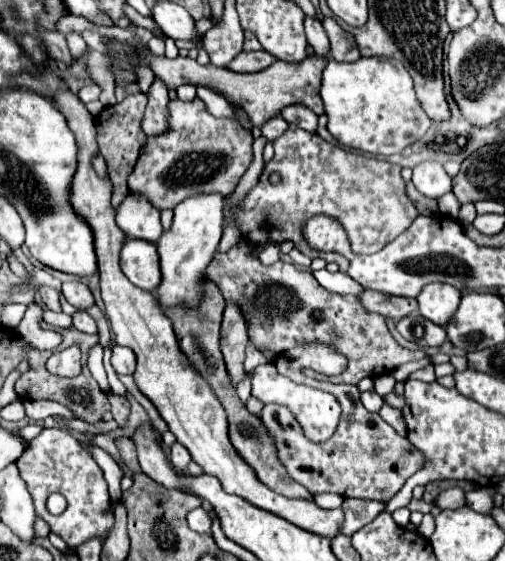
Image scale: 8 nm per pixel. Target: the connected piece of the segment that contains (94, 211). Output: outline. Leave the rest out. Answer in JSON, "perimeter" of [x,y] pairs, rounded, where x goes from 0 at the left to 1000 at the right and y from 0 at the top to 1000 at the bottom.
{"perimeter":[[[40,62],[36,73],[59,94],[59,102],[71,112],[87,112],[83,130],[75,137],[40,134],[36,137],[36,155],[51,155],[51,159],[63,159],[79,169],[103,173],[103,180],[127,201],[127,209],[135,216],[135,226],[139,230],[150,226],[150,230],[162,234],[162,237],[147,237],[150,255],[158,262],[158,287],[154,287],[154,305],[143,319],[143,355],[139,358],[147,362],[147,373],[178,398],[178,405],[186,412],[186,437],[190,437],[194,480],[198,480],[202,537],[210,544],[210,561],[218,569],[222,594],[230,597],[230,611],[246,615],[246,619],[257,619],[273,636],[273,654],[265,661],[265,679],[269,679],[273,693],[309,722],[309,729],[317,733],[317,740],[333,754],[333,765],[349,775],[352,790],[360,790],[376,804],[380,822],[388,822],[404,836],[404,843],[432,850],[448,879],[471,882],[471,886],[495,893],[499,900],[507,900],[515,907],[539,911],[543,918],[550,918],[550,922],[558,922],[558,925],[566,925],[566,929],[574,929],[574,932],[582,932],[582,936],[590,936],[606,947],[618,947],[634,957],[653,957],[657,961],[661,954],[673,950],[673,939],[677,939],[677,929],[681,929],[681,911],[677,907],[657,907],[657,911],[634,907],[614,889],[558,886],[558,882],[535,875],[527,865],[519,865],[511,857],[503,840],[475,818],[475,811],[459,797],[459,790],[451,783],[448,736],[440,733],[440,722],[432,718],[432,708],[424,704],[424,697],[416,697],[416,686],[392,668],[392,661],[384,661],[384,654],[376,654],[372,640],[356,629],[345,590],[341,590],[341,576],[325,561],[325,554],[313,547],[313,537],[309,537],[305,522],[265,512],[265,504],[257,504],[257,497],[242,487],[242,480],[234,472],[234,462],[238,462],[234,455],[238,455],[238,444],[242,444],[250,422],[226,394],[230,376],[218,365],[222,326],[210,323],[210,319],[198,319],[186,308],[182,294],[178,294],[178,283],[194,273],[186,209],[174,201],[170,187],[147,166],[139,166],[135,155],[111,134],[103,134],[91,123],[95,105],[87,102],[75,73],[59,62]]]}

